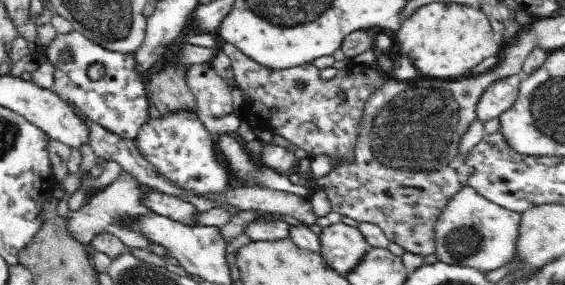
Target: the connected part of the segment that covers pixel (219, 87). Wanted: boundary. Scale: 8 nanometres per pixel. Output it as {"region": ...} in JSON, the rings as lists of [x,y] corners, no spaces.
{"region":[[[210,62],[192,65],[185,73],[185,83],[194,93],[198,112],[203,116],[224,118],[233,113],[232,92]]]}

